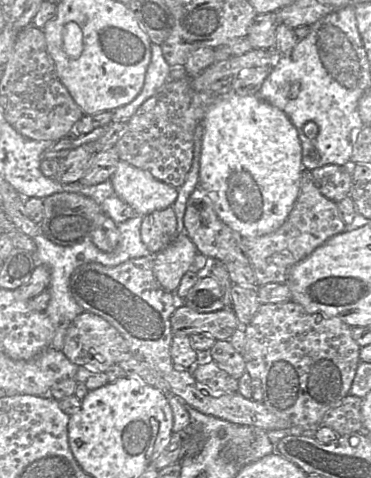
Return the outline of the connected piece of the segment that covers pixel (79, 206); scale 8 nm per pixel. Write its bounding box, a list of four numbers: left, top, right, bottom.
[42,192,104,246]

